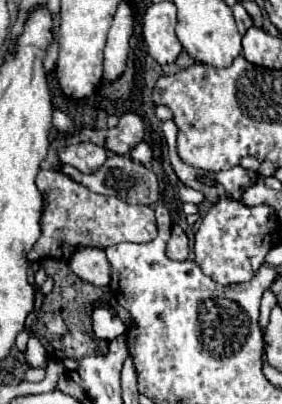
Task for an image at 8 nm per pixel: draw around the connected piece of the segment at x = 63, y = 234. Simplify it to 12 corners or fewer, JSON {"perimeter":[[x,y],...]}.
{"perimeter":[[41,169],[47,205],[29,261],[157,237],[149,205]]}

